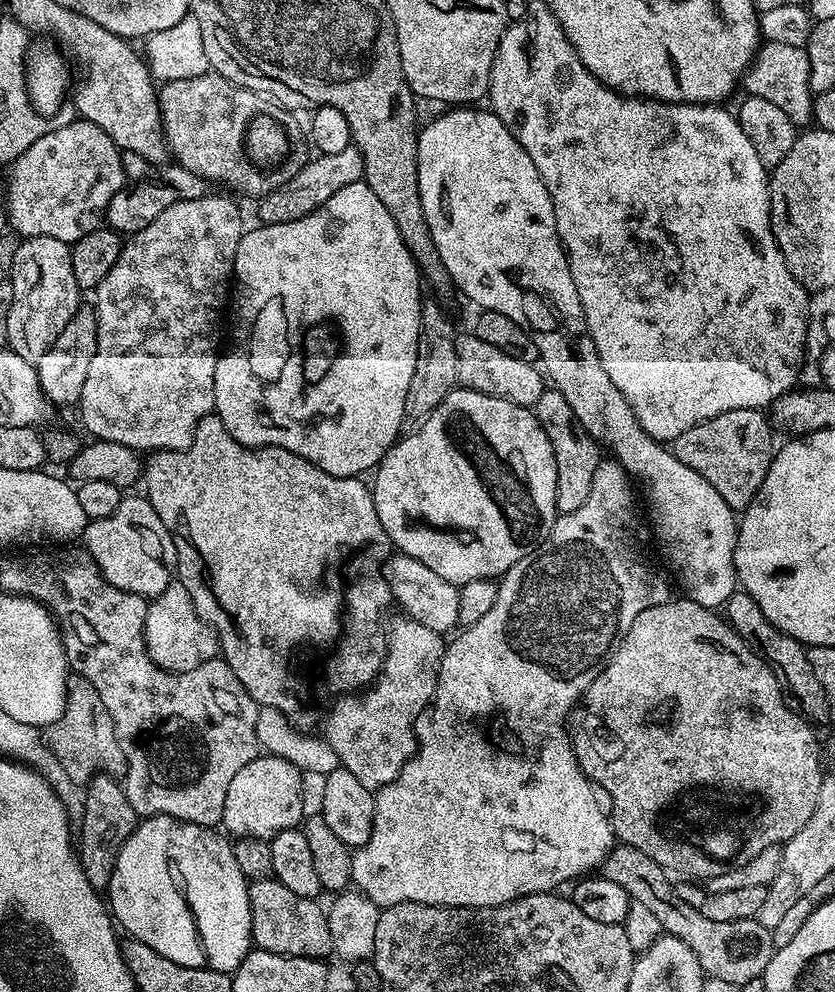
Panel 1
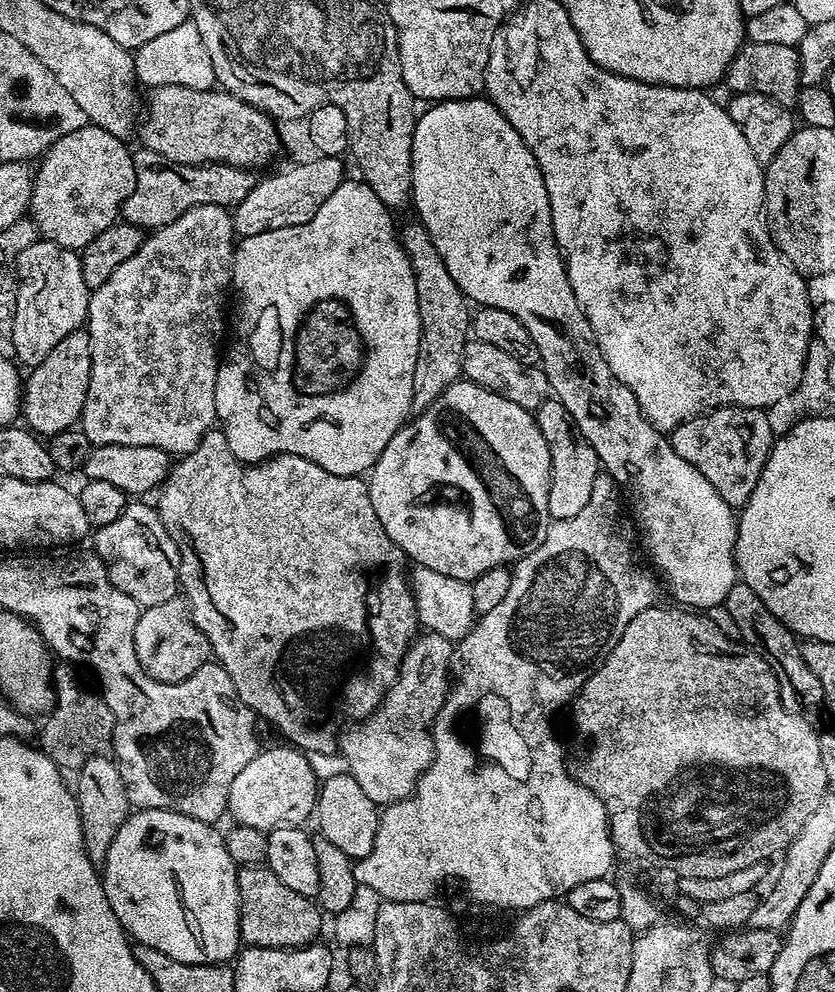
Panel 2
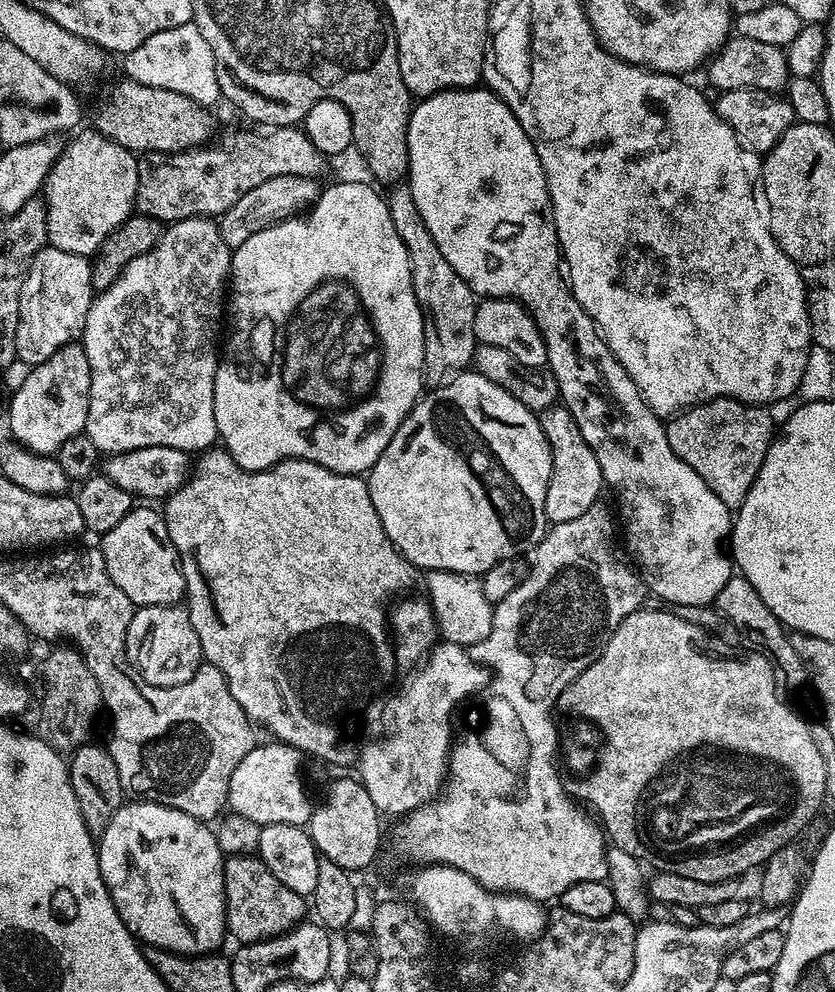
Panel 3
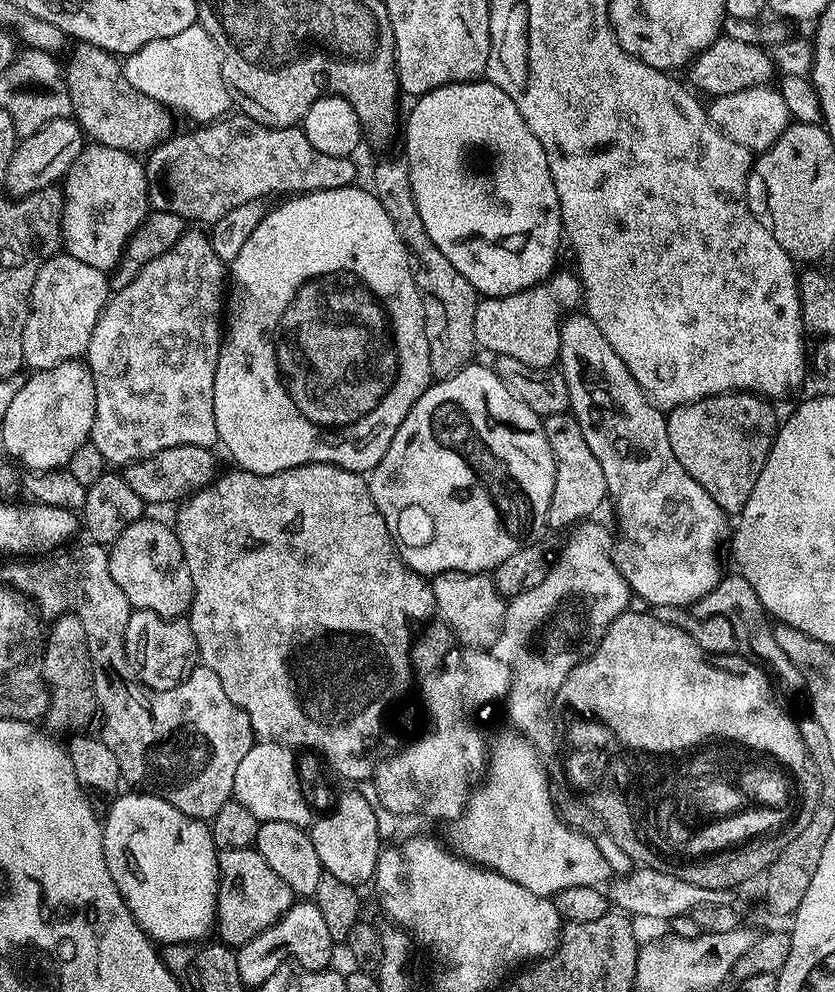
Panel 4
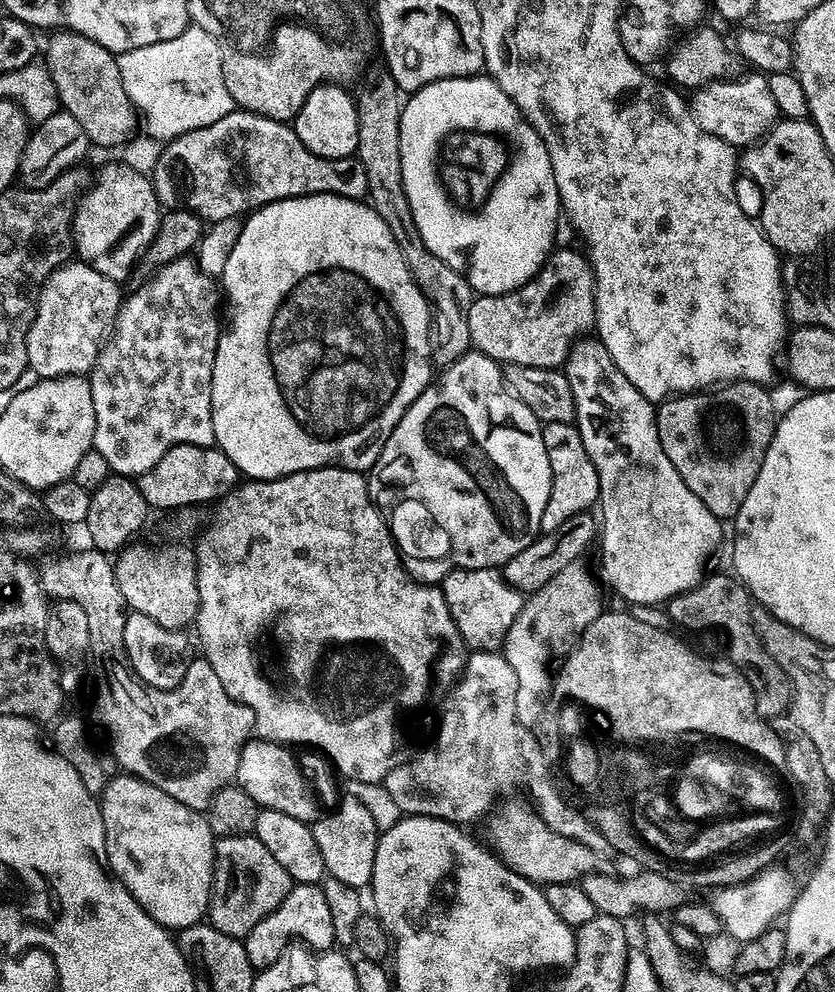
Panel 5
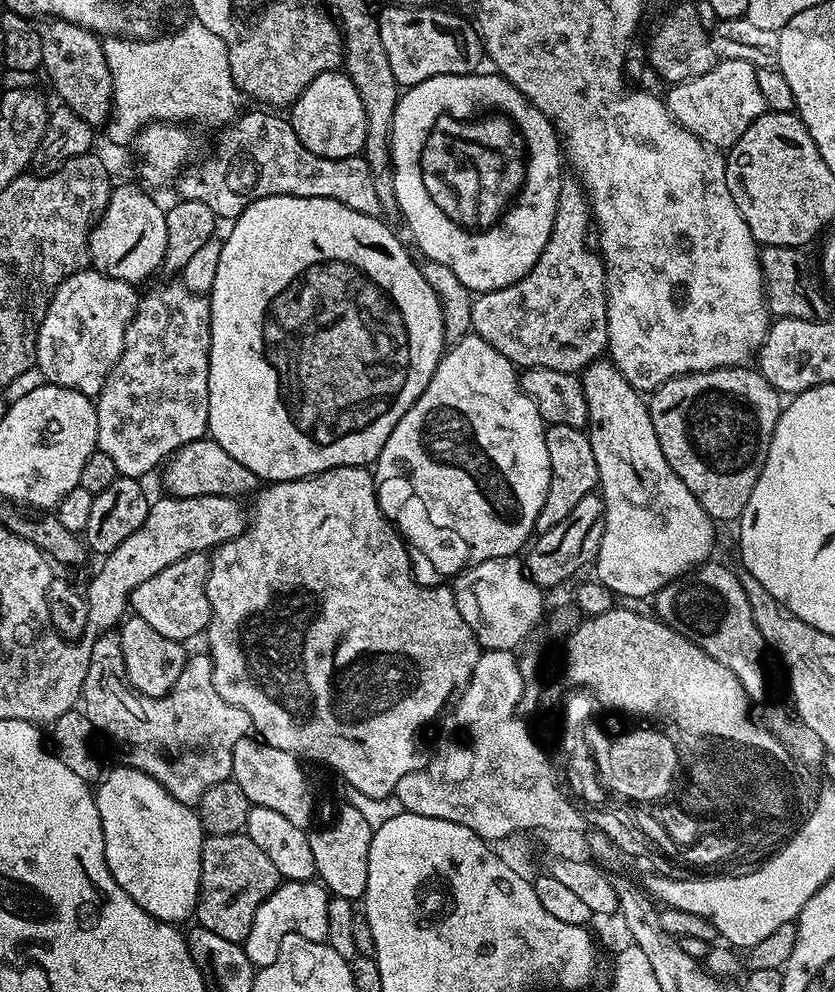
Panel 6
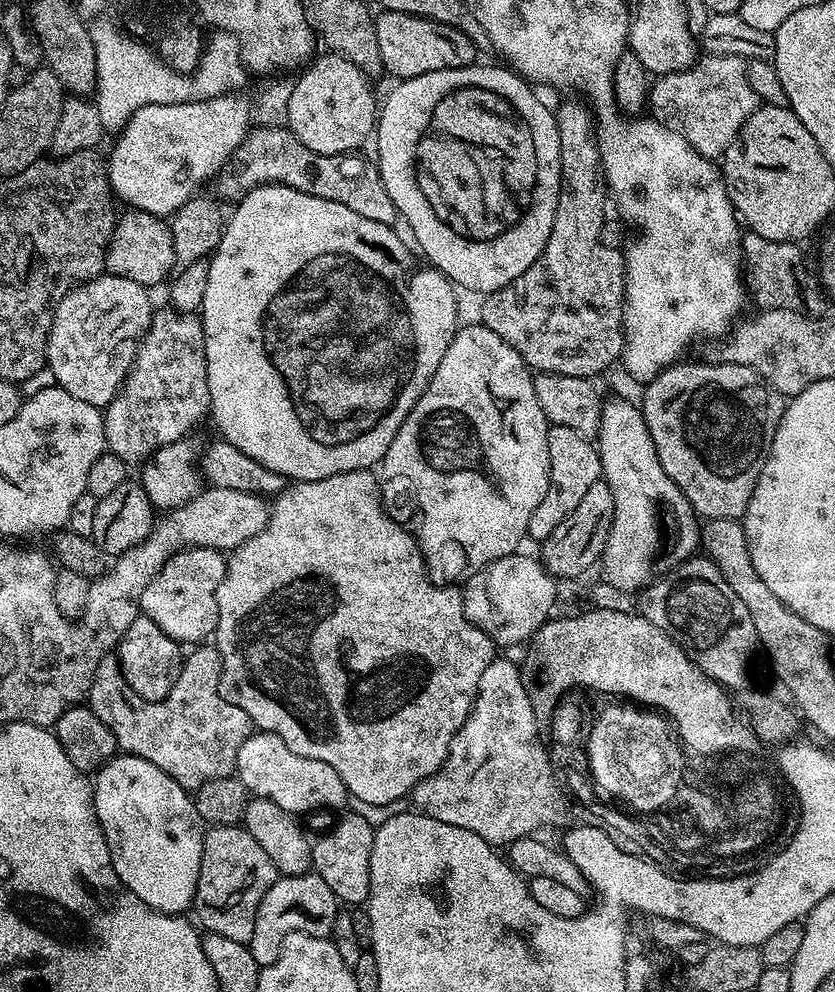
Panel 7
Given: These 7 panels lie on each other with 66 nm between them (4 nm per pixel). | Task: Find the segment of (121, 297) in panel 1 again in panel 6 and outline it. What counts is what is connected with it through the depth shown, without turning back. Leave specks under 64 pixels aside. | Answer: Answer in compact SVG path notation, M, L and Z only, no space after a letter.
M182 282L168 284L165 288L156 288L147 297L141 299L136 307L134 318L128 324L124 349L118 358L118 362L112 367L112 373L106 378L100 395L95 397L94 403L98 414L98 442L99 451L105 452L114 462L117 473L122 476L135 476L144 478L151 468L159 469L167 461L168 457L182 446L186 446L195 440L205 439L209 435L208 415L210 414L210 390L208 379L210 378L210 306L203 295L191 292Z

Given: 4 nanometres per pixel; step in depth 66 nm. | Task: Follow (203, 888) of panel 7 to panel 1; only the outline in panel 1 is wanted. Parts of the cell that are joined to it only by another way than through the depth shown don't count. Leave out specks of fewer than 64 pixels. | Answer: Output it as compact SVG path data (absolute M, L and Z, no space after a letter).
M274 878L254 880L248 885L248 901L250 902L250 926L252 927L253 945L261 952L282 954L283 956L301 956L324 960L333 955L328 912L319 908L319 903L310 898L302 898L302 894L294 894L294 890L282 886Z

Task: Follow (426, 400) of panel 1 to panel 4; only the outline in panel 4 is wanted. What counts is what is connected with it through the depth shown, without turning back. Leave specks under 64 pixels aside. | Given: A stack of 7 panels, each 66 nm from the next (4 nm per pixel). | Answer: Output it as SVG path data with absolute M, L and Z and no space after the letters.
M380 160L372 168L372 184L370 190L382 202L382 210L386 210L390 222L394 222L394 230L402 238L408 248L409 257L414 265L416 285L427 297L426 304L426 342L430 346L430 370L436 380L445 380L462 370L473 359L472 351L477 351L474 334L474 310L478 303L478 293L454 266L430 242L430 234L426 234L426 226L422 226L422 217L418 214L418 202L414 202L414 190L410 186L410 174L407 163L400 160Z

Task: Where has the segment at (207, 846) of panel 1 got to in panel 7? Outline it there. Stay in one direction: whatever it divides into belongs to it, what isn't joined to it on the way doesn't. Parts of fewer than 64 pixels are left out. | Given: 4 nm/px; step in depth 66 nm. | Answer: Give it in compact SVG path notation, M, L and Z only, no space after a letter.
M117 754L108 763L100 765L95 773L92 801L108 843L112 865L121 882L156 912L187 913L187 908L189 911L193 907L196 898L206 831L204 820L198 814L195 799L189 789L178 786L170 774L158 770L154 762L146 762L146 758Z

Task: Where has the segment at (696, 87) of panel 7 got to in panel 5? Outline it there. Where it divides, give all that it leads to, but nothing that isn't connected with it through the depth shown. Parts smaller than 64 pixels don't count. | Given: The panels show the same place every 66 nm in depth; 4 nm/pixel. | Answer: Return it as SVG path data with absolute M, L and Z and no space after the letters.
M748 70L745 76L716 80L713 84L704 84L695 89L690 96L692 116L706 130L722 138L722 142L731 144L740 150L749 144L756 143L778 119L774 98L770 95L768 77L757 70Z

